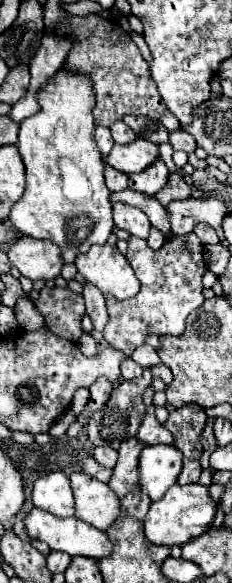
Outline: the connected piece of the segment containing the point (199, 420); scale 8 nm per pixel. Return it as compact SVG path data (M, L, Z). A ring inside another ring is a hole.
M185 405L173 411L169 415L169 421L165 423L165 427L175 437L175 447L183 453L183 471L179 475L179 483L183 485L199 481L201 475L199 457L203 451L199 435L205 427L205 421L207 421L205 409L201 409L199 405Z

